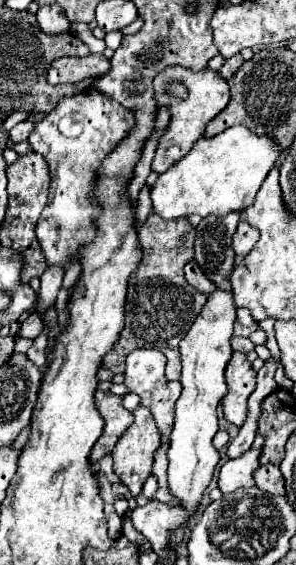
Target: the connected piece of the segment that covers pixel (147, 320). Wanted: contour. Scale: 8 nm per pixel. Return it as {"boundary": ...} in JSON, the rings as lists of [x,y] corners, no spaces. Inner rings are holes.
{"boundary":[[[149,216],[139,228],[139,240],[143,246],[143,262],[129,280],[129,294],[125,304],[125,328],[119,342],[103,358],[103,366],[117,372],[125,372],[125,356],[137,348],[155,348],[167,356],[167,380],[179,380],[179,340],[183,332],[199,316],[207,296],[187,284],[183,268],[193,260],[195,228],[187,218],[163,220],[161,216]]]}

